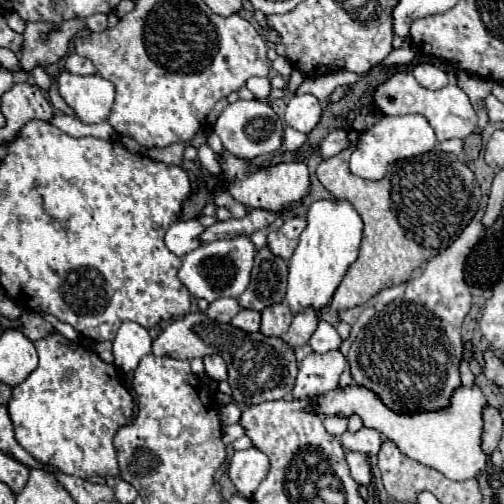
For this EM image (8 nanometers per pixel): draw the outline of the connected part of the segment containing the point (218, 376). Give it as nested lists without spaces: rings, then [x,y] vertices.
[[[206,356],[204,358],[204,366],[206,366],[206,374],[212,378],[212,380],[226,380],[226,362],[220,358],[220,356]]]

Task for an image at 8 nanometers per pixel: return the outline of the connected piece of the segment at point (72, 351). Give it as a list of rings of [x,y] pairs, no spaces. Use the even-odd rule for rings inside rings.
[[[52,332],[50,336],[34,342],[38,350],[38,368],[12,390],[12,398],[8,402],[8,414],[14,424],[14,434],[18,444],[28,450],[36,460],[50,464],[64,474],[78,476],[88,480],[90,476],[120,476],[116,450],[114,450],[114,434],[132,422],[134,418],[134,398],[122,386],[118,378],[118,370],[114,364],[102,362],[94,350],[88,350],[76,342],[66,340],[60,332]]]

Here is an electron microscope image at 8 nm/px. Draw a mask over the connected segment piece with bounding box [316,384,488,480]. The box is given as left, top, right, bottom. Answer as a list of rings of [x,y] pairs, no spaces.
[[[348,386],[348,388],[334,388],[330,394],[316,398],[318,402],[318,414],[358,414],[364,420],[364,426],[380,430],[388,440],[394,440],[398,448],[408,454],[410,458],[442,472],[450,480],[466,480],[472,476],[478,476],[486,472],[488,462],[480,448],[480,436],[482,436],[482,408],[486,406],[486,400],[478,386],[464,388],[460,386],[448,408],[442,408],[438,412],[416,412],[412,416],[400,416],[392,410],[386,410],[370,390],[362,390],[362,386]]]

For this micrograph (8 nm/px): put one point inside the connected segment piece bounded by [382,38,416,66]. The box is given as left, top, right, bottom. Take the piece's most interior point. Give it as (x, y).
(404, 55)

